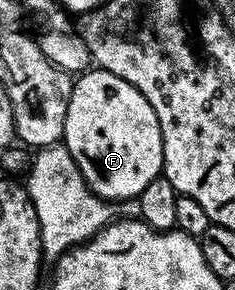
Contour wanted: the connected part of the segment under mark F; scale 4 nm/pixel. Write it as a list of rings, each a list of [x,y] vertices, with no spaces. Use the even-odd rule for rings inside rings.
[[[95,66],[71,85],[61,143],[69,150],[93,195],[112,202],[134,201],[141,194],[139,188],[133,190],[133,186],[141,182],[141,172],[135,162],[143,152],[151,152],[151,142],[147,150],[143,148],[143,140],[151,134],[153,126],[159,126],[157,114],[153,114],[153,106],[145,102],[143,95],[129,86],[129,82],[117,78],[117,74],[109,74],[104,68]]]

